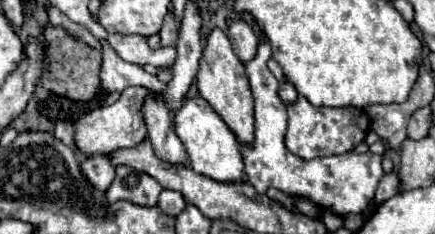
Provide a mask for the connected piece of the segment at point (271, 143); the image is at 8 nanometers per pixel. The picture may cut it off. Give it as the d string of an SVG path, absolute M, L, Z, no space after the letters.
M260 33L258 53L252 61L246 63L246 75L250 79L250 89L254 95L254 141L242 145L242 157L246 165L248 183L258 191L266 193L268 187L276 187L294 197L308 197L316 205L330 209L332 213L344 217L348 213L362 213L368 203L374 199L374 191L384 175L382 157L374 153L342 153L316 159L300 159L292 155L284 145L286 135L286 103L280 99L276 89L276 77L268 69L268 59L272 49L268 37Z

